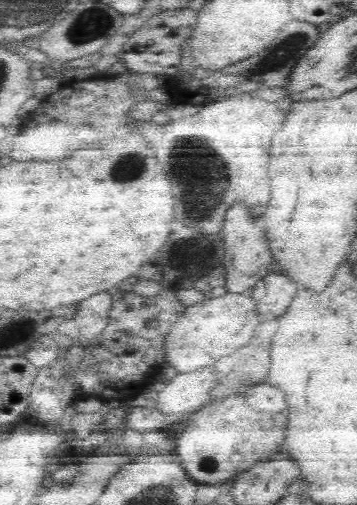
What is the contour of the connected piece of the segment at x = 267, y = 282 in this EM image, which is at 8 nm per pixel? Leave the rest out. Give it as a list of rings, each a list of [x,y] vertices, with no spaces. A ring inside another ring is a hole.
[[[268,270],[266,276],[260,278],[260,282],[256,282],[252,288],[252,296],[260,304],[258,312],[266,316],[282,314],[288,308],[284,304],[290,304],[294,292],[296,292],[296,282],[286,274],[286,270],[282,272]],[[264,304],[276,304],[276,306],[264,306]]]

